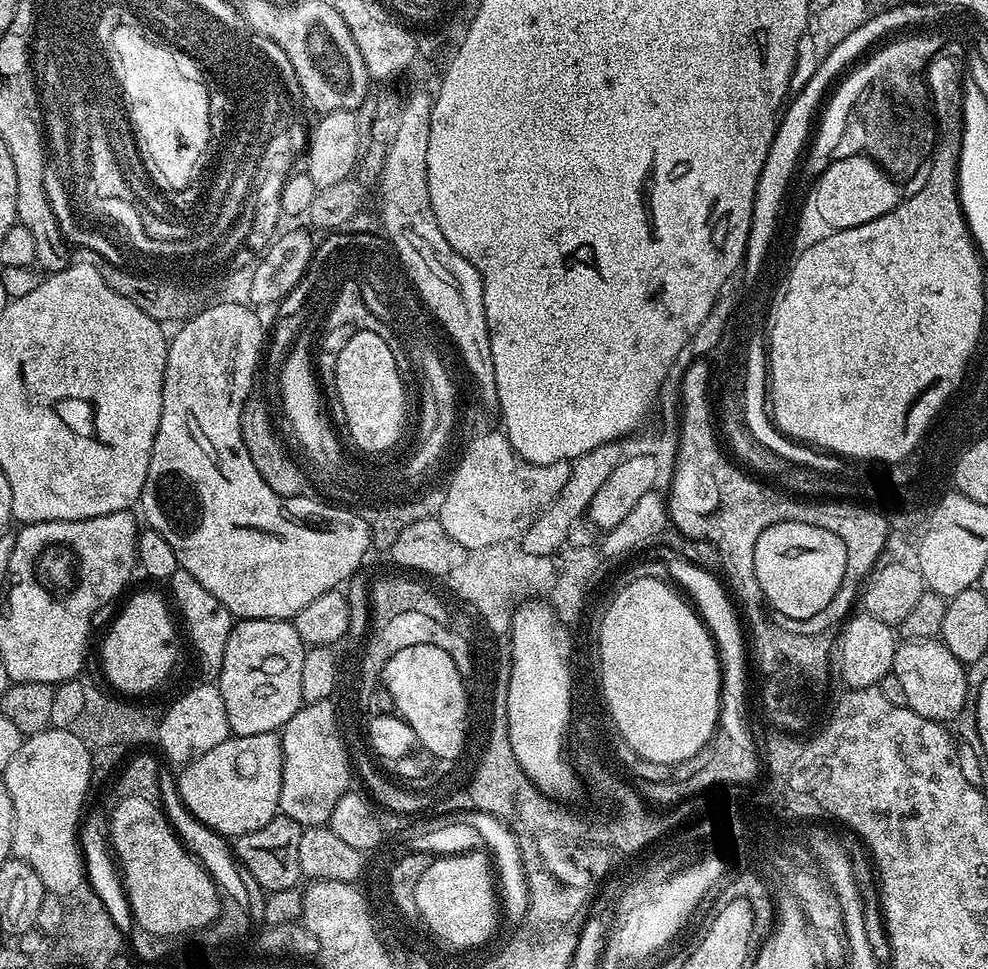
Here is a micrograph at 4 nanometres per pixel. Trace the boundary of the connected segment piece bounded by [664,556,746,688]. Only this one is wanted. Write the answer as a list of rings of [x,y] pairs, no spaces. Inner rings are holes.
[[[680,556],[666,557],[664,568],[673,576],[671,579],[690,597],[695,611],[700,619],[704,621],[715,643],[716,651],[720,657],[720,670],[722,673],[720,688],[740,688],[740,672],[746,667],[746,661],[744,661],[744,636],[740,633],[740,620],[736,617],[735,610],[732,609],[733,601],[730,599],[725,585],[719,579],[716,581],[706,569],[699,568],[694,561],[683,560]]]

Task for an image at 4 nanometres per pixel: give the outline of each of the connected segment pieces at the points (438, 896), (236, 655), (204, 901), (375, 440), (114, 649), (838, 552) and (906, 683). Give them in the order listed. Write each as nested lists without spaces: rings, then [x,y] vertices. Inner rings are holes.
[[[466,851],[457,856],[433,859],[429,868],[417,877],[416,901],[436,932],[456,943],[465,944],[469,950],[475,950],[494,936],[493,885],[494,872],[489,857],[483,851]]]
[[[237,619],[230,630],[230,638],[226,638],[226,654],[222,658],[222,670],[218,677],[218,687],[222,694],[222,702],[226,702],[226,718],[228,719],[228,731],[234,736],[249,736],[250,734],[266,734],[267,732],[279,733],[294,714],[304,703],[302,698],[302,662],[306,645],[302,638],[298,638],[298,630],[292,620],[242,620]]]
[[[131,796],[115,801],[116,809],[110,812],[111,841],[110,848],[118,861],[119,871],[128,904],[132,907],[132,919],[140,917],[144,925],[155,932],[197,933],[200,929],[212,925],[221,911],[221,893],[216,893],[216,884],[211,880],[209,869],[205,868],[180,841],[172,829],[161,805],[154,800]]]
[[[355,331],[352,337],[342,347],[336,362],[336,400],[344,411],[344,424],[347,439],[353,441],[357,448],[371,450],[374,446],[387,446],[395,438],[394,430],[400,428],[400,388],[406,384],[405,377],[400,375],[395,365],[394,355],[390,346],[382,338],[372,332]]]
[[[136,592],[109,626],[104,636],[104,672],[118,691],[148,692],[171,674],[176,664],[178,624],[165,600],[156,592]]]
[[[782,522],[762,530],[754,546],[754,574],[758,574],[758,586],[767,607],[781,612],[788,620],[816,618],[842,584],[847,552],[838,534],[818,526]]]
[[[939,639],[918,640],[918,646],[914,646],[914,640],[910,640],[910,646],[901,643],[894,654],[891,675],[902,682],[902,690],[906,690],[908,699],[907,707],[927,720],[955,721],[962,706],[969,703],[970,676],[966,665],[954,658],[954,654],[950,654],[950,650]]]

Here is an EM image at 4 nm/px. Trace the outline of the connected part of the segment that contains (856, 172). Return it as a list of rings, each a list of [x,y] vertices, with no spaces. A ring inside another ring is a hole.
[[[855,154],[834,160],[825,170],[826,178],[815,181],[812,192],[818,198],[818,209],[815,217],[821,219],[827,229],[853,228],[882,214],[889,213],[897,207],[902,193],[899,192],[897,184],[874,162],[873,157],[866,154]]]

